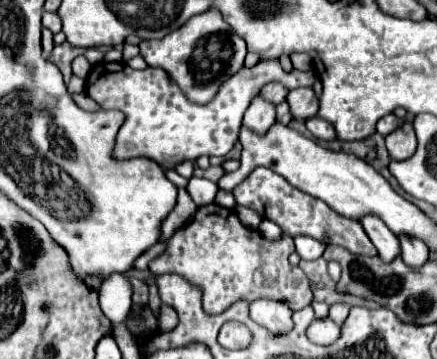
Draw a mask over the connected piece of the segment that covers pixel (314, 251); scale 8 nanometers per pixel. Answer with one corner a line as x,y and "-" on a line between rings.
296,236
294,244
296,244
296,252
300,254
302,260
316,260
326,250
324,242
318,242
310,236

